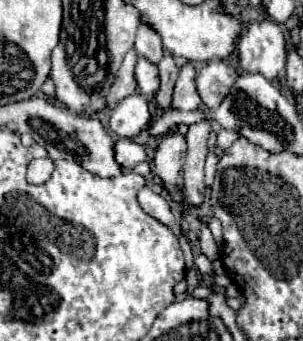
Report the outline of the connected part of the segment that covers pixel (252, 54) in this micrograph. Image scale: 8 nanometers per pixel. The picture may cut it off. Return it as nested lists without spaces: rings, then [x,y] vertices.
[[[274,21],[250,23],[238,39],[238,59],[244,71],[276,79],[286,65],[286,39]]]

